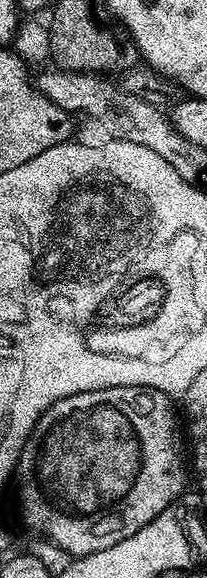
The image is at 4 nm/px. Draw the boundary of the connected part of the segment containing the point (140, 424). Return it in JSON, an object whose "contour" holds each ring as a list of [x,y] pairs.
{"contour":[[[121,385],[120,387],[108,387],[107,389],[97,389],[96,391],[84,391],[80,395],[72,395],[71,397],[65,397],[56,402],[52,407],[48,407],[48,411],[44,411],[44,415],[40,415],[37,425],[30,433],[30,437],[26,440],[26,445],[22,449],[22,454],[18,460],[18,467],[16,470],[16,485],[18,481],[18,505],[22,508],[22,521],[31,529],[32,532],[38,533],[39,538],[56,543],[56,547],[60,547],[65,553],[70,554],[71,558],[87,557],[90,553],[96,551],[104,551],[104,547],[112,547],[116,543],[120,543],[120,539],[128,539],[128,535],[136,535],[136,531],[140,531],[140,527],[144,527],[148,523],[152,523],[152,519],[156,519],[156,515],[160,515],[160,511],[171,508],[175,504],[174,501],[182,493],[182,488],[186,485],[186,473],[188,477],[188,469],[182,466],[182,457],[178,454],[178,445],[174,442],[174,432],[180,429],[180,421],[174,418],[174,409],[172,406],[171,398],[166,394],[161,393],[159,389],[149,389],[143,385]]]}

